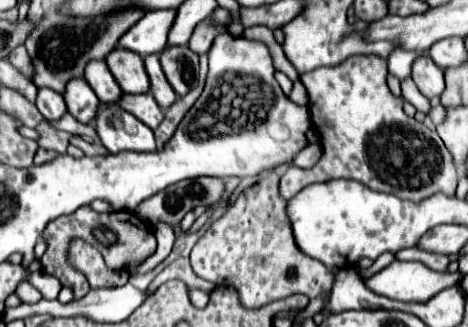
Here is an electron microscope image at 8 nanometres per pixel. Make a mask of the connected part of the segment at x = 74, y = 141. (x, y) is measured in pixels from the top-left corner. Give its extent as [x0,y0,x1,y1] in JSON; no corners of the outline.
[71,137,107,155]

